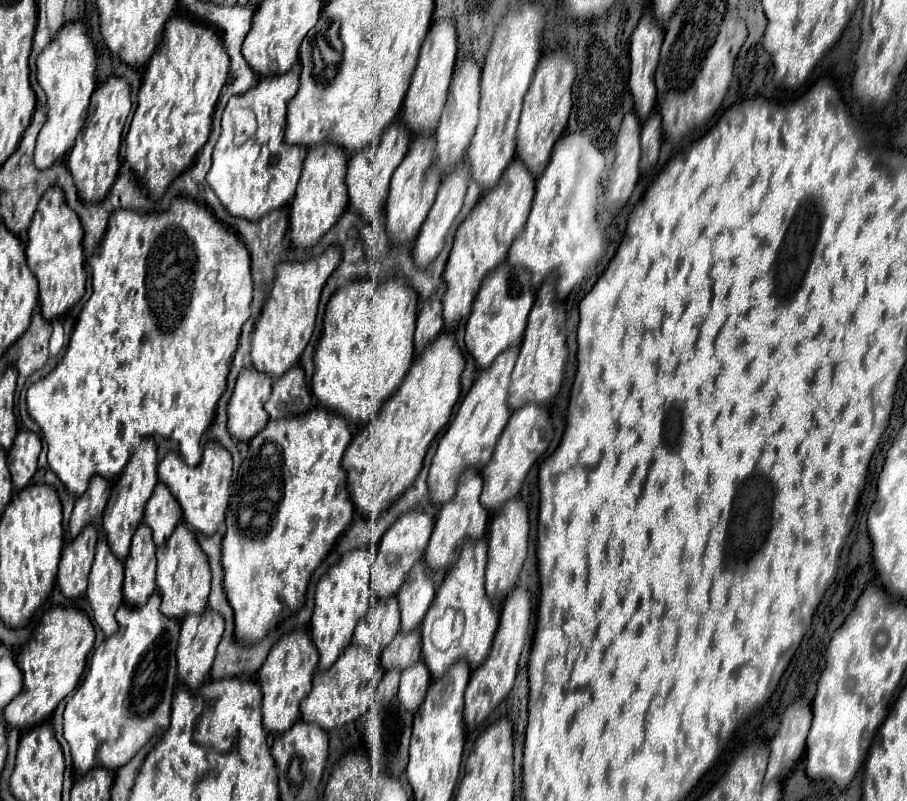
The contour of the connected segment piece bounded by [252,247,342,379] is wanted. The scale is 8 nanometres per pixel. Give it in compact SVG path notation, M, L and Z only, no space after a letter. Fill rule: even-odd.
M330 247L328 251L324 251L320 257L314 257L312 261L278 265L274 289L252 331L254 369L270 375L272 379L278 379L278 377L282 377L282 373L286 369L294 367L300 361L300 355L306 349L306 345L312 337L314 325L316 325L320 293L322 293L328 277L340 265L340 261L342 261L340 247Z

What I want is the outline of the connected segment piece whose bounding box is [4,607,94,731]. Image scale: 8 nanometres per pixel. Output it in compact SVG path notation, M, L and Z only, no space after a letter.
M54 607L46 611L30 641L16 655L16 663L24 675L24 687L4 709L8 727L28 731L34 725L42 725L42 721L48 721L56 705L76 689L92 645L94 627L84 611L72 607Z

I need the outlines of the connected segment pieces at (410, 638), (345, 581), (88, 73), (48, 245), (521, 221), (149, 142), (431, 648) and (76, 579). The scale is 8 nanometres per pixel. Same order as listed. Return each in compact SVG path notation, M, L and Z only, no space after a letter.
M420 631L398 633L394 641L382 651L382 667L384 669L406 669L420 661Z
M372 549L348 551L328 571L328 575L320 579L316 587L316 609L310 621L310 635L320 655L320 661L318 661L320 671L330 669L330 665L334 665L334 661L340 657L346 645L350 645L354 627L358 625L362 617L366 617L366 613L370 611L374 603L374 591L370 589L370 581L372 581L370 571L372 571L374 559L376 559L376 553Z
M74 21L68 23L58 31L58 35L52 39L52 43L38 55L36 59L36 79L38 85L46 93L46 123L40 129L36 153L34 153L34 165L38 169L48 169L54 165L54 161L64 159L64 155L74 147L74 141L86 121L88 103L96 89L96 53L92 47L90 37L86 35L86 29L82 23Z
M56 185L50 187L34 213L26 245L28 267L36 277L40 289L40 313L48 321L70 311L86 291L82 237L84 237L82 223L78 215L66 205L62 189Z
M516 159L502 175L502 181L478 201L472 213L458 227L444 271L446 293L442 295L442 305L446 329L456 327L460 321L470 317L470 309L482 285L482 279L506 259L514 237L522 233L522 227L526 227L526 217L530 215L530 205L534 197L534 181L536 179L528 173L522 161Z
M172 17L166 23L164 39L144 71L144 81L138 93L138 109L134 111L130 131L126 135L126 161L132 171L144 183L150 199L158 201L166 193L168 185L184 173L196 159L210 135L212 113L220 91L228 79L228 57L218 33L188 17Z
M486 539L466 541L460 559L440 585L434 603L430 605L422 623L422 657L434 679L442 677L454 661L466 659L470 669L478 669L490 653L494 633L498 629L500 611L486 597Z
M88 525L74 541L70 541L64 547L58 567L58 587L64 597L78 599L86 593L96 543L98 543L98 531L96 527Z

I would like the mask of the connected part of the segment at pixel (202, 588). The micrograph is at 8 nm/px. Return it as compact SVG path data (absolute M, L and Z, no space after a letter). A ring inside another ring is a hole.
M178 525L170 539L156 549L158 557L158 571L156 571L156 585L162 597L160 611L170 619L182 619L186 613L202 615L208 609L208 595L210 595L210 569L206 565L206 555L198 549L194 535L188 531L186 525Z

